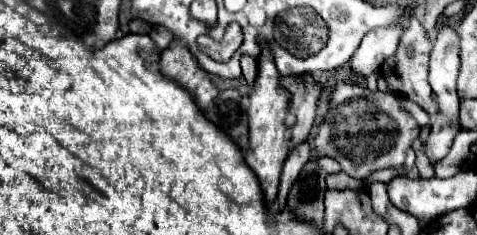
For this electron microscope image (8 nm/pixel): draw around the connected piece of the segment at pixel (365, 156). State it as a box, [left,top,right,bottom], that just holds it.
[313,82,421,180]

